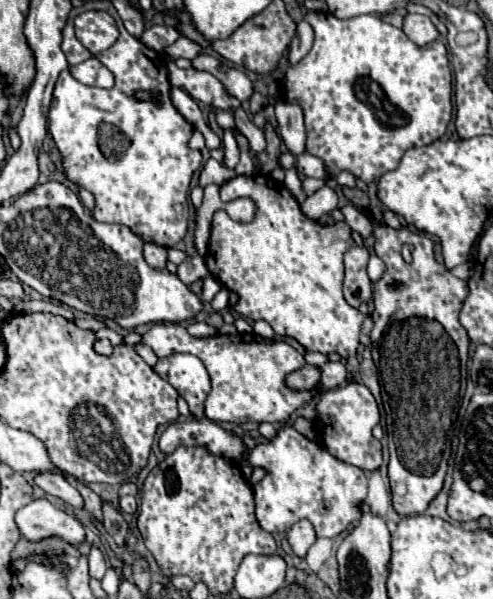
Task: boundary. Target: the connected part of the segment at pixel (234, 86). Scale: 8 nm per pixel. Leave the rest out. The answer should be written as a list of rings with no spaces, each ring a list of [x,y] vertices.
[[[206,54],[206,58],[192,60],[192,68],[204,70],[204,72],[210,72],[212,76],[216,76],[224,84],[228,94],[232,94],[238,100],[250,100],[250,96],[254,92],[250,78],[242,70],[230,68],[230,66],[222,64],[220,60],[216,60],[214,56]]]

